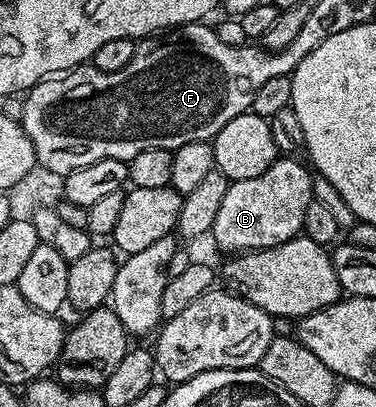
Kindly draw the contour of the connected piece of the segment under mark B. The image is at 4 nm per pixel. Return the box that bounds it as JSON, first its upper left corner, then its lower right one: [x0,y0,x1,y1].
[209,156,313,254]

